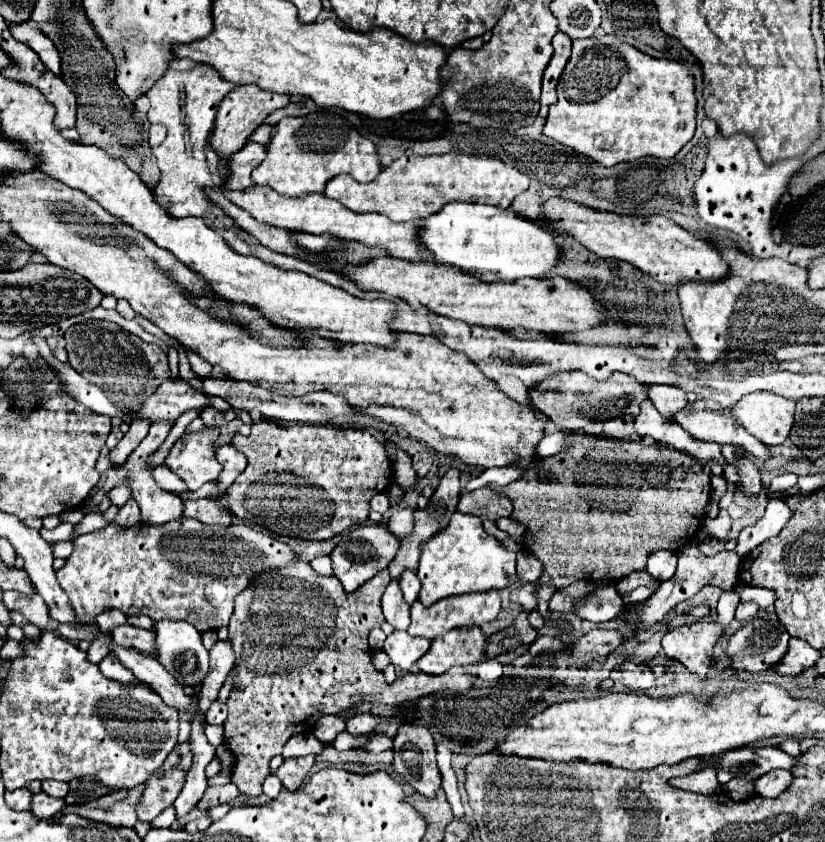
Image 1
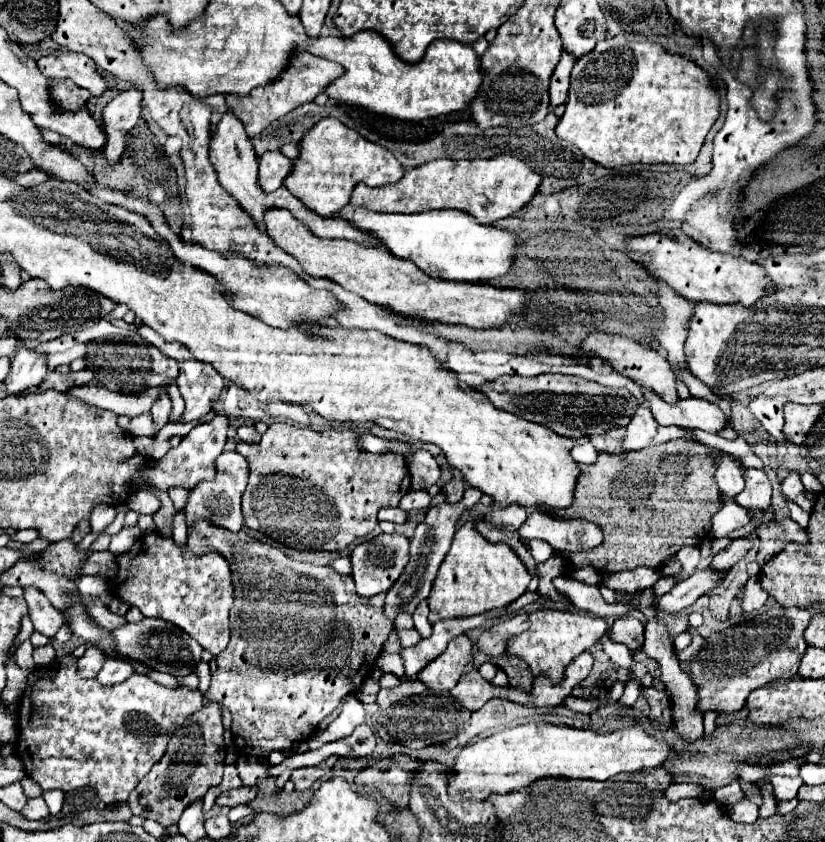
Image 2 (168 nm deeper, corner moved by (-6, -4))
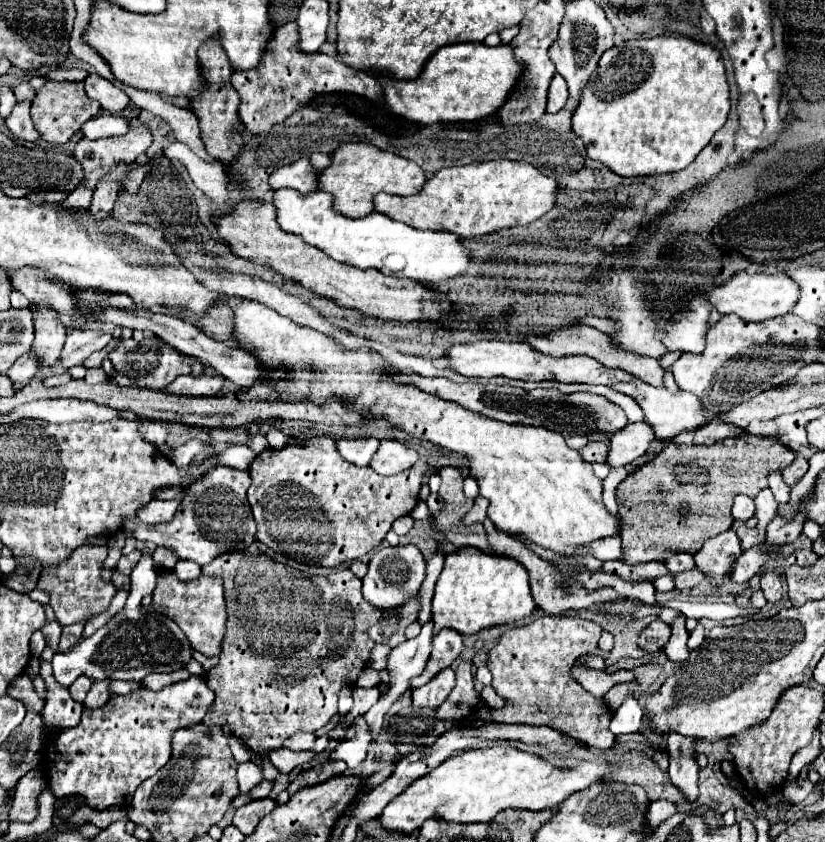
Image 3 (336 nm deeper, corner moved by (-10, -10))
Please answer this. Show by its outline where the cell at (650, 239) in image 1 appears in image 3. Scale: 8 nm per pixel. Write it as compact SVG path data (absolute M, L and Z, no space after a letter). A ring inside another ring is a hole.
M785 272L777 274L735 274L727 284L713 288L707 294L707 300L721 312L721 314L737 314L747 322L761 322L777 316L785 316L793 310L799 300L799 286L789 278Z

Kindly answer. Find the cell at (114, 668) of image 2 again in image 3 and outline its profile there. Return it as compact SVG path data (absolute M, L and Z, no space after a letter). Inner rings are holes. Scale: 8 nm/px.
M109 680L93 682L93 686L91 686L91 690L89 690L89 694L87 694L87 698L85 698L83 706L85 706L87 710L95 710L95 708L103 706L103 704L111 698L111 694L109 694L107 686L109 686Z

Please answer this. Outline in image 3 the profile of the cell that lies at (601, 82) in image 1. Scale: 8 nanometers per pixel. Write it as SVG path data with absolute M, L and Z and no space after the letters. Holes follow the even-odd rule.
M663 34L663 36L649 38L649 40L645 38L627 40L625 46L615 46L603 52L599 66L593 72L593 78L587 82L585 90L581 92L581 102L573 114L573 132L585 142L589 158L603 162L615 174L619 176L657 176L657 174L669 174L669 172L679 172L687 168L695 160L695 156L709 144L713 134L725 124L727 114L729 114L729 84L727 84L727 74L725 74L725 64L723 64L721 54L713 46L695 42L693 38L679 36L679 34Z

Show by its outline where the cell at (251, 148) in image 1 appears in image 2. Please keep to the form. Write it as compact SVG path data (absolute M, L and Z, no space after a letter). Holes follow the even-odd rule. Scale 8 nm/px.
M265 152L259 156L259 184L265 192L273 192L281 188L285 176L291 172L291 160L285 158L281 152Z

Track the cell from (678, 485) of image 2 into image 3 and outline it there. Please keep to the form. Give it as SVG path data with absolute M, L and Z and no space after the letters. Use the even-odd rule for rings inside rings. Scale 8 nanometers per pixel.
M739 434L735 438L719 440L711 446L675 446L669 444L653 462L641 466L639 470L631 472L617 488L617 504L619 504L619 520L621 526L621 538L623 538L623 554L625 562L635 566L651 560L663 560L677 552L695 554L701 550L703 542L711 536L717 536L731 528L733 516L731 506L733 498L737 494L745 494L749 498L755 498L759 490L767 488L767 476L771 472L779 472L785 466L793 462L795 454L791 448L781 444L777 438L771 436L753 436L753 434ZM669 456L695 456L699 464L679 464L673 472L669 472Z

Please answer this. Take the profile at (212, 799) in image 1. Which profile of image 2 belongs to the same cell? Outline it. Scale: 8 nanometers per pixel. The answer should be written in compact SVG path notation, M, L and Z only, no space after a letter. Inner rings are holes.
M241 786L241 788L237 788L237 790L223 792L223 794L215 800L215 804L217 804L217 806L233 808L233 806L239 806L239 804L247 804L247 802L251 802L255 796L257 796L257 788L255 788L255 786Z

